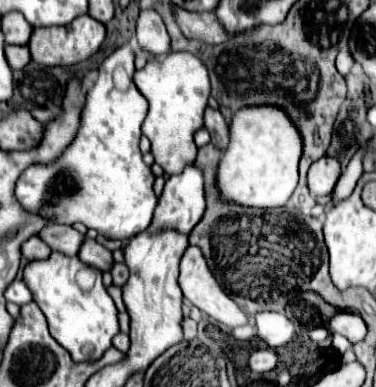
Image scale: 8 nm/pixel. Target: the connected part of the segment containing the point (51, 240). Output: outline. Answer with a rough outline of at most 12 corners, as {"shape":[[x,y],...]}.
{"shape":[[48,224],[38,236],[56,252],[78,256],[84,236],[72,226]]}

